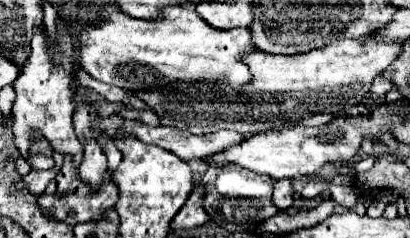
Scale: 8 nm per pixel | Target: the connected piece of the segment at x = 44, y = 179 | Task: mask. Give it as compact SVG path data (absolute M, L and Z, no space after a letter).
M53 152L53 158L55 165L52 170L35 169L24 177L27 189L36 197L41 196L45 192L48 184L56 177L63 165L63 154L59 152Z

